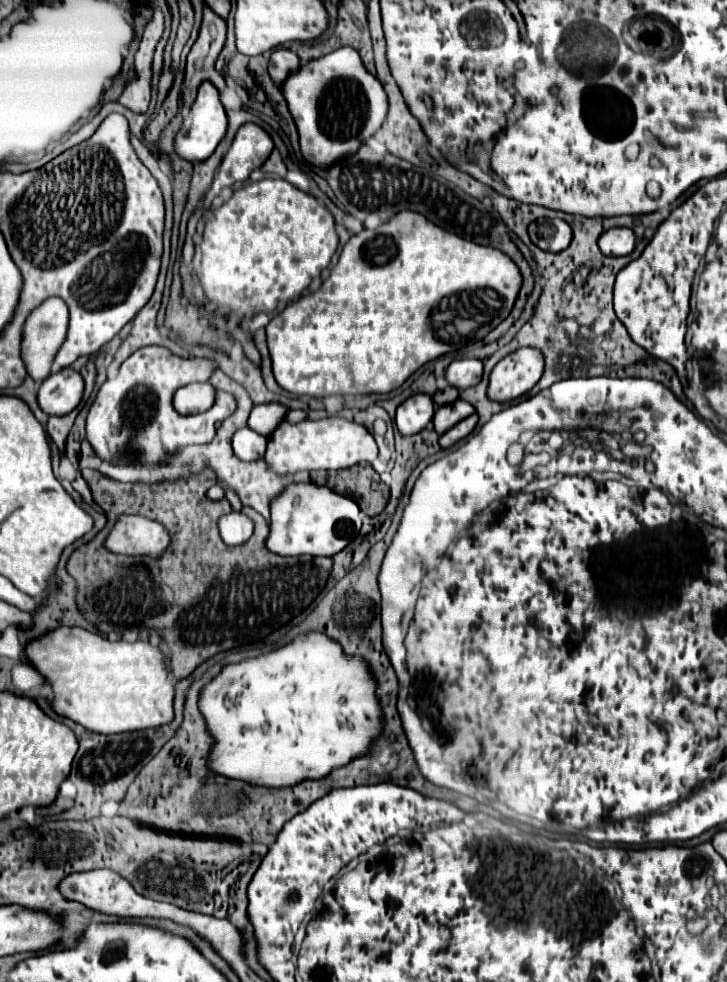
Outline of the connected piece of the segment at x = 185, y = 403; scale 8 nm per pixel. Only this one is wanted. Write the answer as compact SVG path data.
M190 383L176 391L174 409L182 415L194 415L208 411L214 405L216 389L210 383Z

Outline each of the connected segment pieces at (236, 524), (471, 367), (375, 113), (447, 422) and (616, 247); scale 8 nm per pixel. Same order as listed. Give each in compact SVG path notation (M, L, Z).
M234 489L226 491L226 499L230 501L232 511L228 515L220 517L220 521L218 521L220 535L226 545L242 545L250 539L250 535L254 531L254 523L252 523L252 519L248 519L242 513L242 503Z
M456 359L446 369L446 381L458 391L474 387L482 379L482 361L478 359Z
M342 47L300 67L298 55L288 49L276 49L270 57L268 71L272 81L282 87L288 109L300 133L302 157L318 167L330 167L336 161L358 153L360 145L370 139L388 115L388 99L382 83L366 71L356 49Z
M456 399L454 403L450 405L442 405L436 413L434 413L434 431L438 435L444 435L448 429L452 429L456 423L460 423L462 419L466 419L468 415L474 413L474 407L468 403L468 401L462 401L462 399Z
M626 227L608 229L608 231L602 233L600 239L598 239L600 251L602 251L604 255L614 255L614 257L630 255L632 249L634 249L634 243L636 243L636 237L634 237L632 229L626 229Z

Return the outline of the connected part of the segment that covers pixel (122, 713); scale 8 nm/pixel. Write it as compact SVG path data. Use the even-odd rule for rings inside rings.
M56 627L26 645L26 657L36 671L50 683L54 699L50 701L54 713L72 719L82 727L96 733L124 733L144 727L160 727L172 721L174 683L168 679L168 667L164 667L164 653L148 641L108 641L98 633L90 633L80 627Z

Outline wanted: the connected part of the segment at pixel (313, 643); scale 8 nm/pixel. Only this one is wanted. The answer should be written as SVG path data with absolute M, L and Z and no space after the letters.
M306 631L304 635L294 637L290 643L286 643L286 645L282 645L282 647L278 647L278 649L266 653L266 655L244 659L240 663L224 665L222 671L200 691L200 697L198 697L198 709L200 709L200 713L206 721L208 733L214 739L214 745L210 749L210 755L208 755L208 767L210 767L210 771L220 773L228 779L240 779L240 781L246 781L250 785L268 787L268 789L294 787L294 785L298 785L306 779L314 779L314 781L324 779L326 775L332 773L332 769L344 767L344 763L348 765L350 761L364 757L370 751L370 745L382 735L384 715L382 715L382 707L380 707L380 699L376 695L376 689L378 689L378 683L376 683L376 677L370 671L368 661L362 659L362 657L356 657L356 655L346 655L342 645L322 631Z

